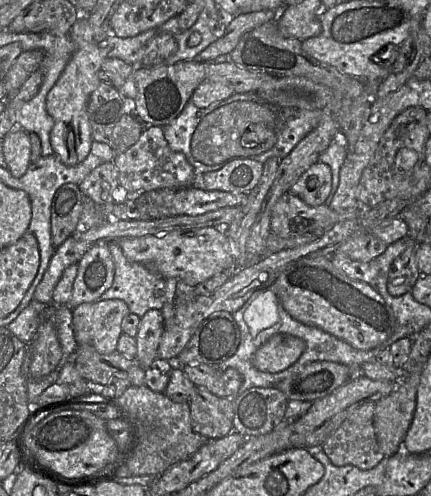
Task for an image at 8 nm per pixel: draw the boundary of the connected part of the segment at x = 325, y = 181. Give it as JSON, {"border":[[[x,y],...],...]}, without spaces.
{"border":[[[316,162],[291,187],[292,194],[310,206],[326,203],[332,189],[332,170],[325,163]]]}

